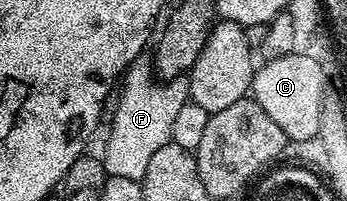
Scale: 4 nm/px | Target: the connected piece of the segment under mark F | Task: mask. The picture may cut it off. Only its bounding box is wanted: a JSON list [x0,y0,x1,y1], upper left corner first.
[103,54,190,181]

